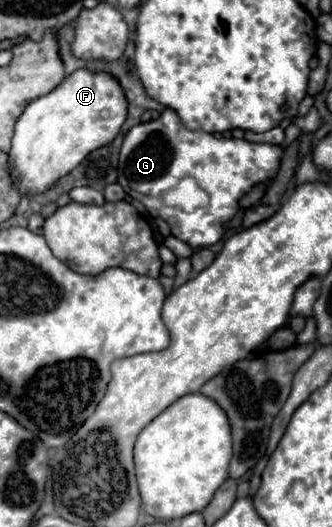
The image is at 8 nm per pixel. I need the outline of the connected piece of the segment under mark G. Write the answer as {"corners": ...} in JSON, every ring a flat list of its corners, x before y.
{"corners":[[166,109,158,119,148,121,148,123,140,123,134,125,122,143,120,149,120,163,118,163,118,183,126,189,126,193,140,193,142,197,146,197,152,203,152,211,158,213,158,207,162,207,162,193,166,193,168,189,176,187,180,179,184,177,194,177,198,181,198,185,210,195,210,203,204,209,196,209,192,213,184,213,178,211,178,215,168,217,168,225,172,229,172,235,182,239,184,243,188,243,192,249,202,249,202,247,210,247,216,241,220,241,220,237,224,235,224,223,228,219,234,217,234,213,238,211,238,199,242,195,246,195,248,191,252,191,252,187,260,185,260,183,268,183,278,175,280,169,280,159,282,159,282,147,278,145,266,145,266,143,250,143,246,139,224,139,224,137,216,137,212,133,206,131,192,131,186,129,180,121,180,117,172,111]]}

